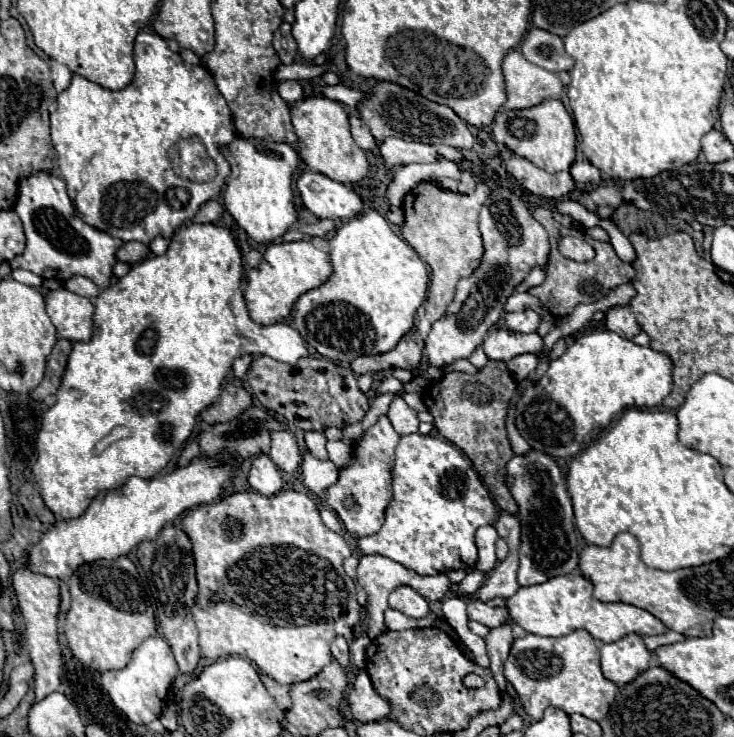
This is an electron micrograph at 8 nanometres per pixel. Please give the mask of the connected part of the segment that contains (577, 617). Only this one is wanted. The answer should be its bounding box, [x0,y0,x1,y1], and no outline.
[505,570,667,642]

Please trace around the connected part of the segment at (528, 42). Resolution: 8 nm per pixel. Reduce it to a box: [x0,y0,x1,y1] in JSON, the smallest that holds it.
[521,26,573,72]

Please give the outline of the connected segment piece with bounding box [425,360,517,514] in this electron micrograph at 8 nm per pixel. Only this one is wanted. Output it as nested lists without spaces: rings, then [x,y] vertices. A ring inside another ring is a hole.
[[[489,360],[487,366],[475,376],[463,372],[447,372],[437,384],[429,388],[429,394],[425,398],[425,406],[435,420],[437,432],[455,446],[459,446],[469,456],[473,468],[479,472],[481,480],[489,488],[495,502],[505,512],[511,514],[517,512],[517,504],[509,494],[511,478],[507,476],[505,470],[505,464],[513,456],[507,438],[505,418],[507,418],[509,402],[515,396],[515,392],[517,392],[517,382],[507,370],[507,366],[503,362]]]

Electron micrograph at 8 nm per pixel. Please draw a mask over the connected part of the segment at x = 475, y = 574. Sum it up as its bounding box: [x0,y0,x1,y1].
[457,570,485,596]

